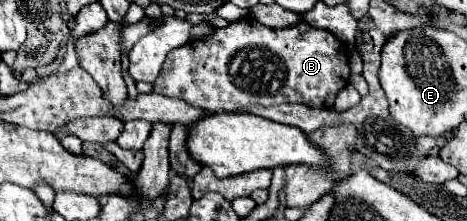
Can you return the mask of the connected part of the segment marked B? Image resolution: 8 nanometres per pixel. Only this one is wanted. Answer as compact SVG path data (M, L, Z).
M246 17L230 23L224 29L216 29L210 37L202 37L182 45L168 53L160 77L154 81L154 91L166 97L184 99L200 109L224 111L238 109L240 105L260 103L260 105L282 105L282 103L304 103L308 107L330 109L336 93L344 89L350 79L348 51L344 43L332 33L310 27L308 23L298 23L286 29L270 29L260 25L254 17Z

